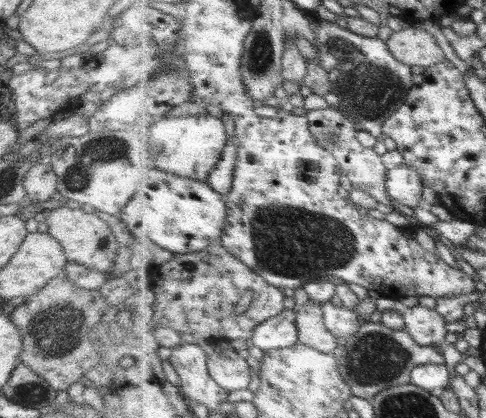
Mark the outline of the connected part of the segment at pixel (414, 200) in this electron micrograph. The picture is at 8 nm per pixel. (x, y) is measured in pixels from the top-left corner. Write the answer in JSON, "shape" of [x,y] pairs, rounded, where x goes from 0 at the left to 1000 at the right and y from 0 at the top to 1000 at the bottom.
{"shape":[[[831,395],[800,409],[796,452],[800,467],[842,495],[870,493],[872,459],[868,419],[844,397]]]}

